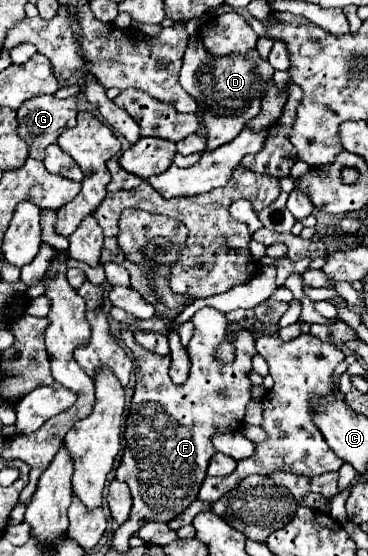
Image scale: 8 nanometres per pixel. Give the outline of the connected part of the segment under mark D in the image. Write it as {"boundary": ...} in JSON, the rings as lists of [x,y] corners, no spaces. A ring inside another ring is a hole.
{"boundary":[[[196,35],[190,37],[190,43],[184,55],[180,85],[200,103],[198,113],[202,117],[202,125],[208,135],[210,151],[238,137],[244,125],[260,113],[264,89],[268,81],[272,81],[272,73],[274,73],[272,65],[266,59],[262,59],[256,49],[250,49],[244,55],[232,53],[224,57],[214,57],[204,47],[202,37],[196,37]]]}

